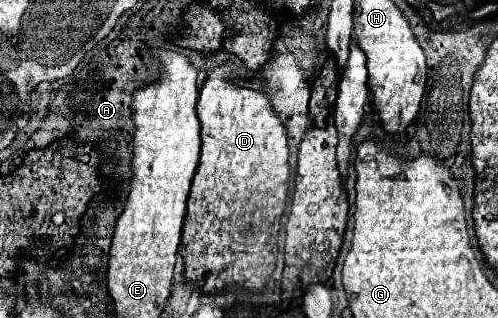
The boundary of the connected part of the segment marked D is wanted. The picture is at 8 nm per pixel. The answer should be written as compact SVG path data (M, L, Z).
M229 60L219 64L205 80L197 114L201 120L201 160L193 176L183 226L185 278L197 282L203 292L221 292L227 284L239 282L249 290L261 290L277 262L277 232L287 200L289 164L287 164L287 128L271 106L271 96L263 90L251 90L231 82L237 66Z

